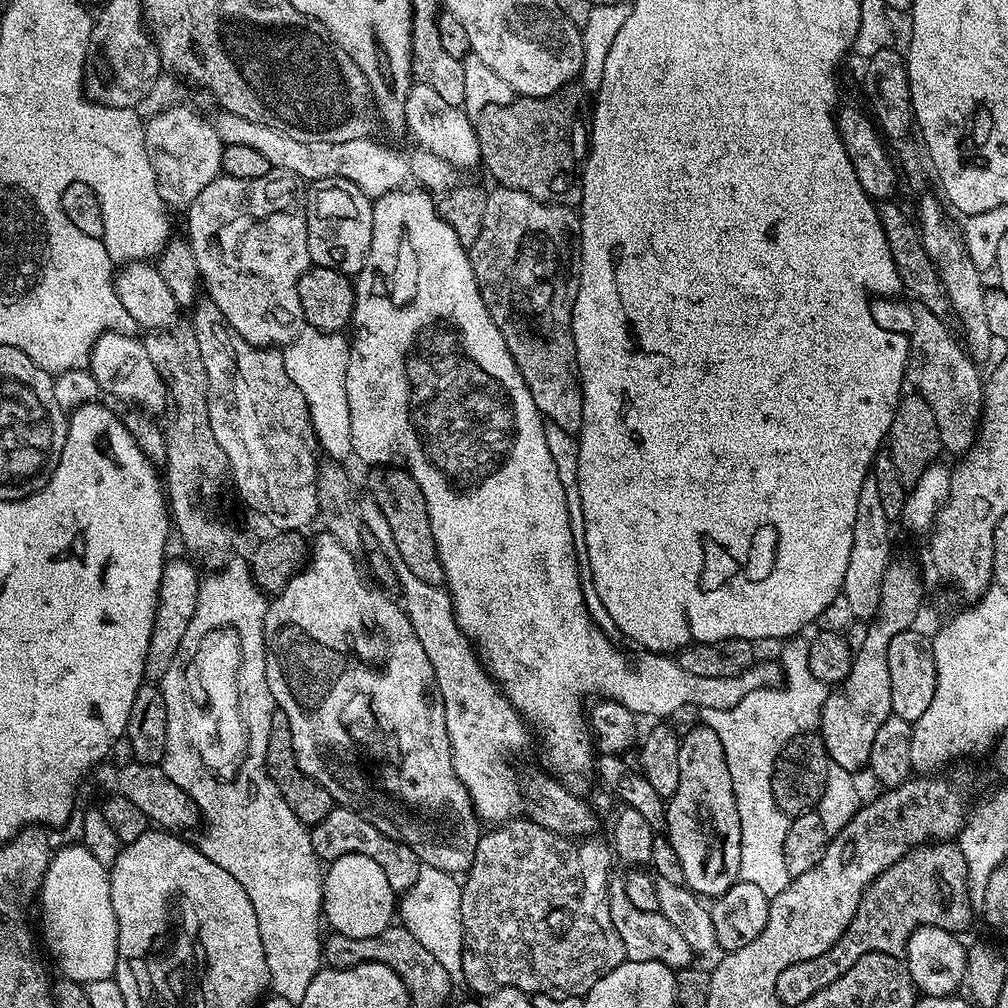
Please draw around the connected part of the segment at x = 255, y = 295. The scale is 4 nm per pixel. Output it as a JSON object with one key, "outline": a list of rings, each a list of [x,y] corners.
{"outline":[[[277,171],[249,180],[221,174],[186,209],[186,239],[197,259],[199,279],[207,299],[222,310],[222,318],[236,333],[258,348],[287,346],[306,327],[302,302],[298,302],[298,278],[302,278],[312,259],[304,209],[306,196],[300,187],[300,177],[290,172]]]}

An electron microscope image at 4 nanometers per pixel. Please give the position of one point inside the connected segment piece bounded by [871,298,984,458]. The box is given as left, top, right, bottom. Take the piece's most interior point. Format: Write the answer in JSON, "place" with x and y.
{"place":[944,374]}

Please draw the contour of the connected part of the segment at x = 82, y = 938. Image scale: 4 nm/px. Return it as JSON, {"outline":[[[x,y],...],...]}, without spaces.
{"outline":[[[76,842],[69,848],[64,848],[55,853],[50,862],[50,866],[46,870],[46,878],[40,887],[40,895],[38,897],[38,912],[40,908],[40,924],[38,920],[38,928],[44,931],[43,947],[52,951],[52,956],[56,959],[56,964],[61,968],[63,975],[67,979],[76,981],[77,984],[87,986],[90,982],[98,982],[99,980],[110,980],[116,975],[116,955],[118,954],[118,922],[114,918],[114,906],[110,902],[110,882],[108,881],[109,869],[104,867],[102,862],[98,862],[98,858],[90,854],[90,850],[84,847],[83,843]]]}

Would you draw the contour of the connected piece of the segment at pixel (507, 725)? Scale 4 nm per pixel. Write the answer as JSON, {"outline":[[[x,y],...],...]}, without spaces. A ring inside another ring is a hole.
{"outline":[[[371,493],[363,495],[356,504],[361,525],[367,535],[375,538],[376,544],[389,558],[395,576],[400,579],[398,592],[404,595],[404,613],[410,618],[410,626],[414,626],[418,642],[422,642],[422,650],[426,650],[426,658],[430,658],[430,666],[434,666],[436,691],[440,693],[444,707],[454,770],[462,786],[466,786],[472,811],[477,817],[488,826],[503,824],[517,815],[522,804],[521,781],[516,781],[515,774],[504,760],[518,755],[527,746],[530,729],[520,711],[506,699],[499,684],[489,676],[473,641],[458,626],[456,615],[452,613],[451,596],[443,587],[418,582],[418,578],[410,574],[382,510]]]}

